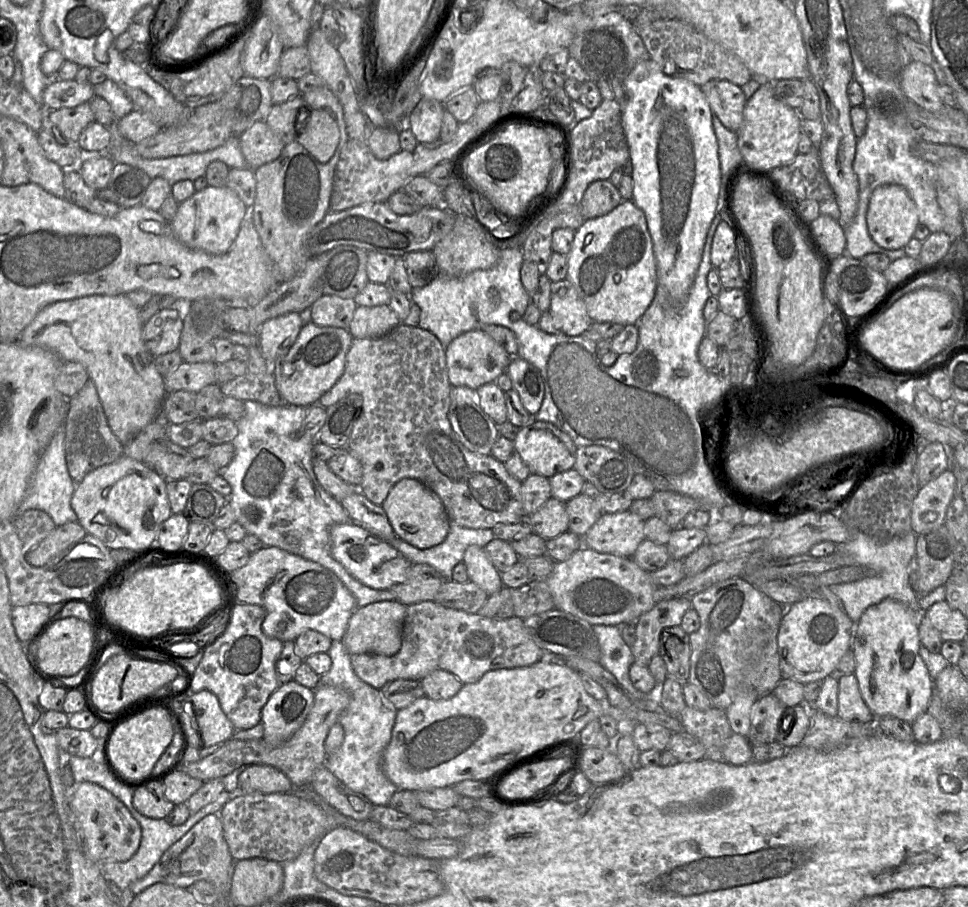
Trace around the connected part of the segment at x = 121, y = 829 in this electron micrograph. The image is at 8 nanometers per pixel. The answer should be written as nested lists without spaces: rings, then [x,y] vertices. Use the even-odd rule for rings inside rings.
[[[75,782],[70,793],[70,807],[79,823],[80,841],[88,859],[97,863],[125,862],[137,852],[141,827],[127,807],[111,792],[95,783]]]

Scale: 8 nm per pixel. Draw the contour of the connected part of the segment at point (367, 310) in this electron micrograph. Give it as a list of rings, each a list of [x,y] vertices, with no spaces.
[[[389,305],[357,306],[348,331],[354,339],[376,338],[399,324],[399,318]]]

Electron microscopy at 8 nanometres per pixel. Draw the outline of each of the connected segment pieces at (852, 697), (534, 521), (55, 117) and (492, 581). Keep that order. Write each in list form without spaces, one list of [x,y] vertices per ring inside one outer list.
[[[834,674],[838,681],[837,716],[847,722],[875,723],[854,674]]]
[[[551,497],[528,517],[533,533],[545,540],[555,538],[568,531],[566,502]]]
[[[89,101],[76,107],[46,112],[46,123],[57,128],[68,142],[78,141],[81,132],[94,121]]]
[[[477,545],[467,547],[463,563],[469,581],[479,586],[488,596],[498,592],[504,586],[500,572],[493,566],[482,547]]]

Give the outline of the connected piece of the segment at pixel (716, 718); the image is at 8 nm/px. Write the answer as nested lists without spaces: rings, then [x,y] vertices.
[[[686,706],[680,713],[680,721],[684,731],[704,746],[703,759],[724,762],[723,748],[733,733],[725,711],[716,707],[703,711]]]

